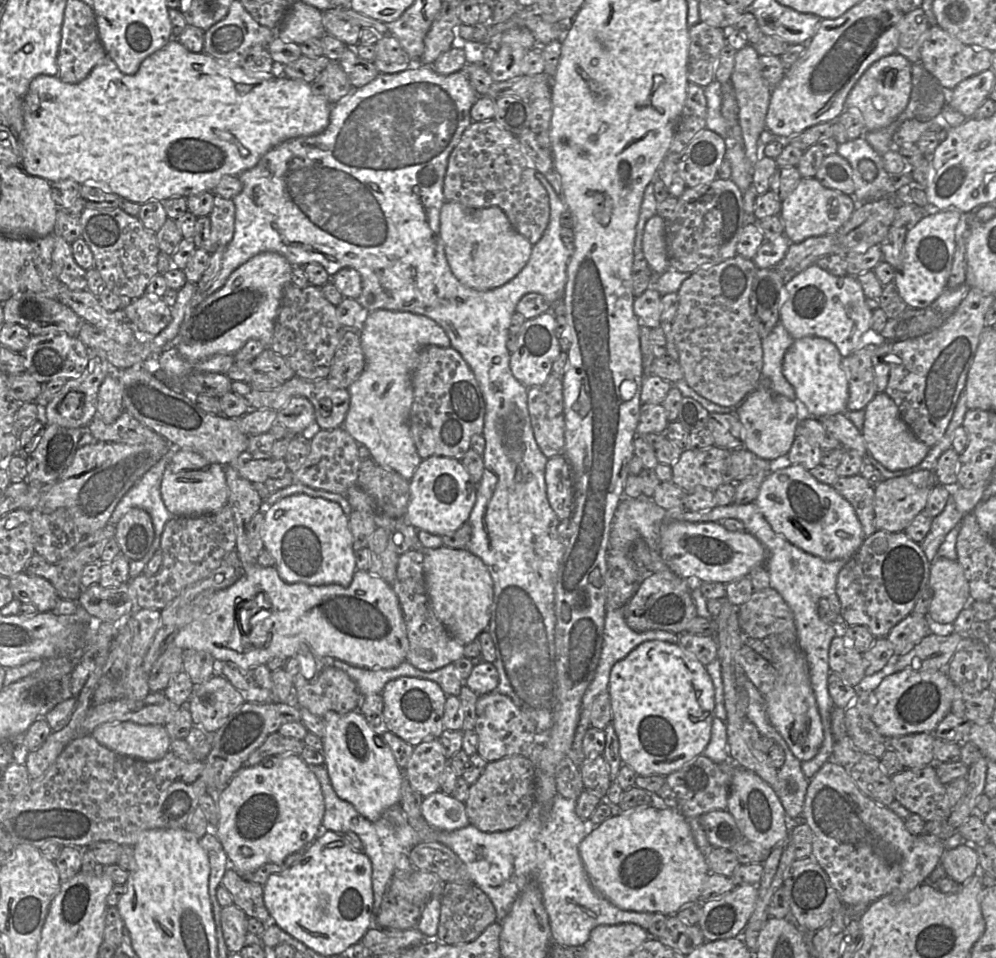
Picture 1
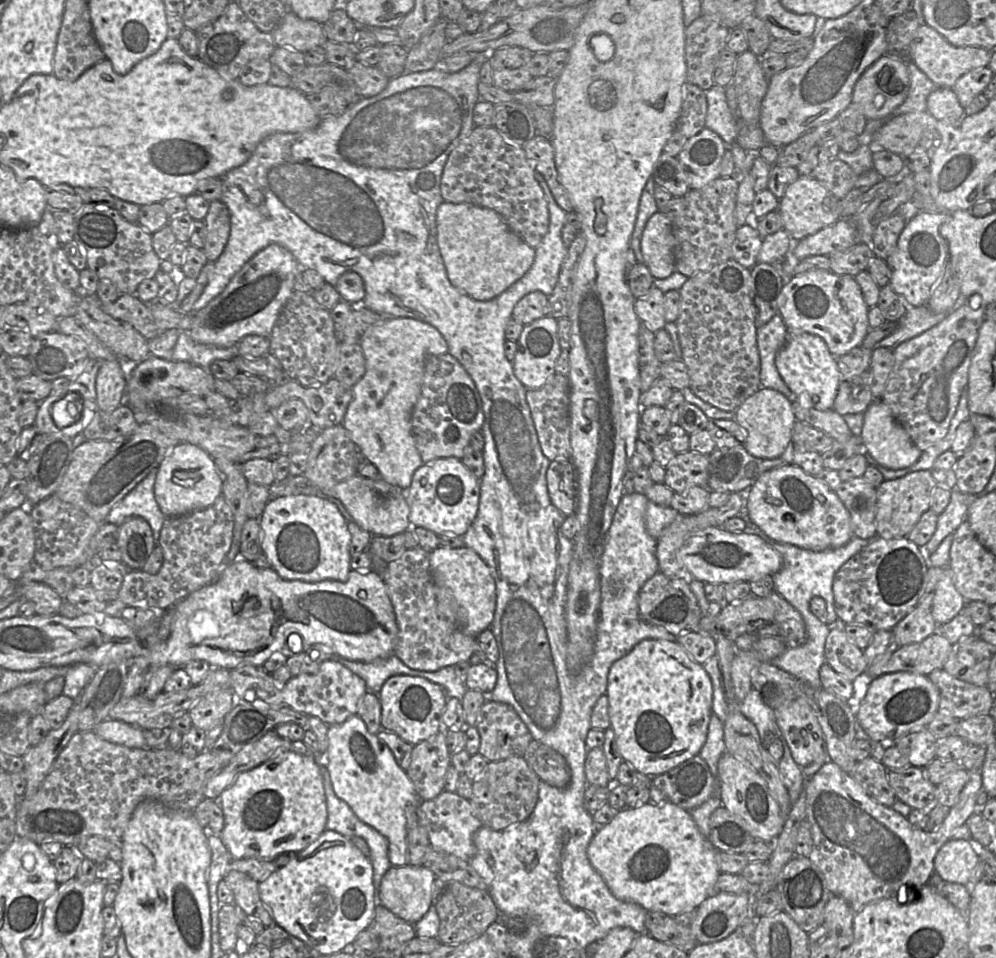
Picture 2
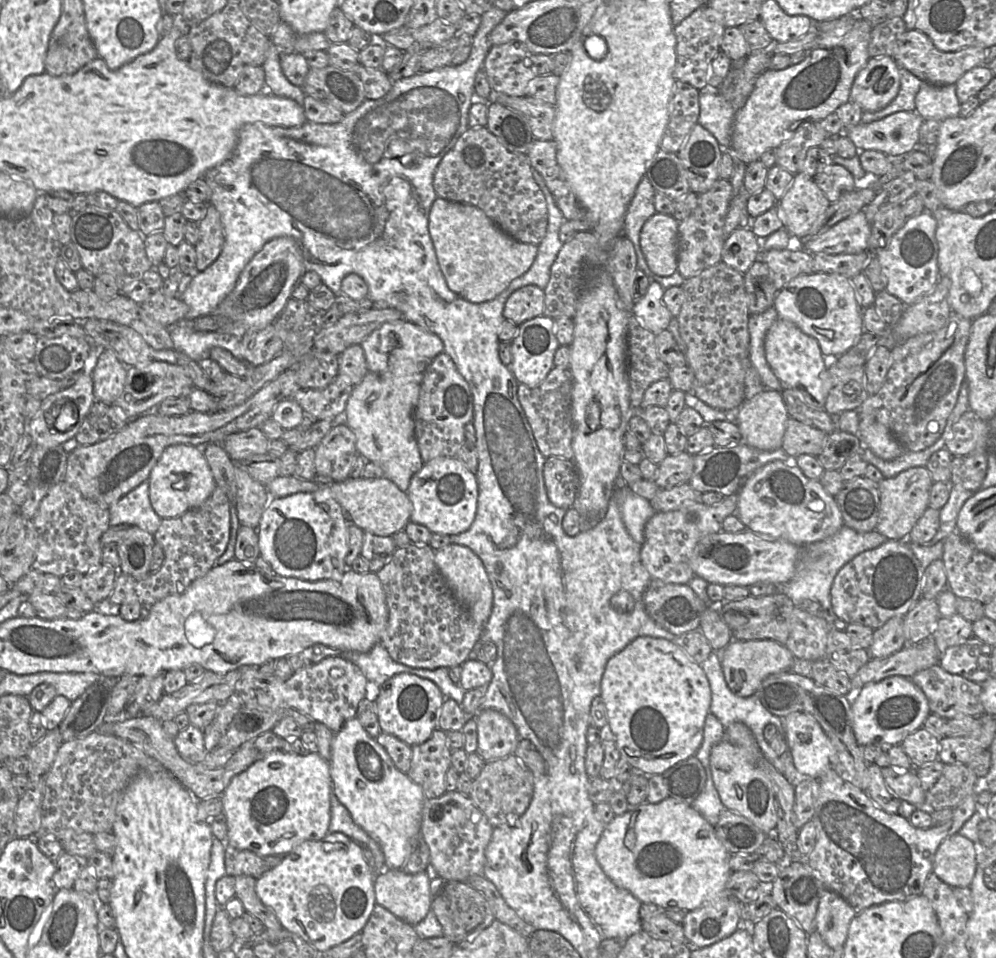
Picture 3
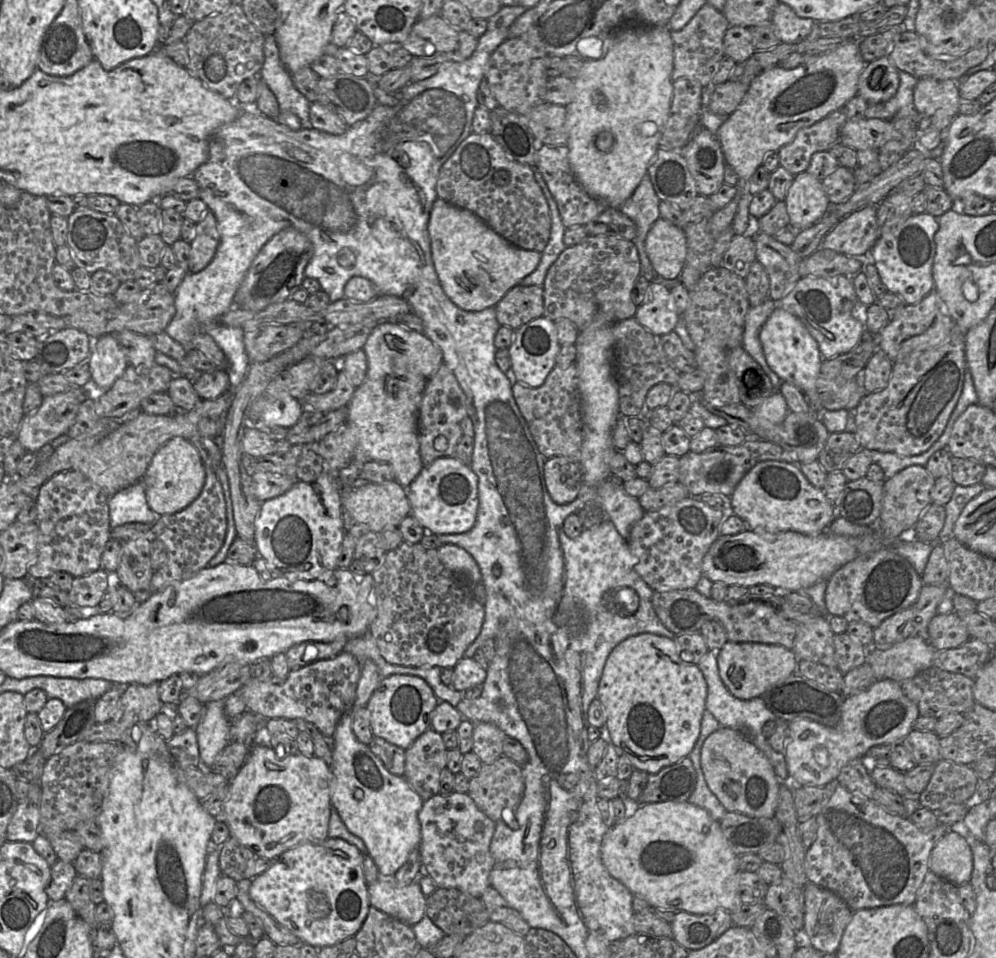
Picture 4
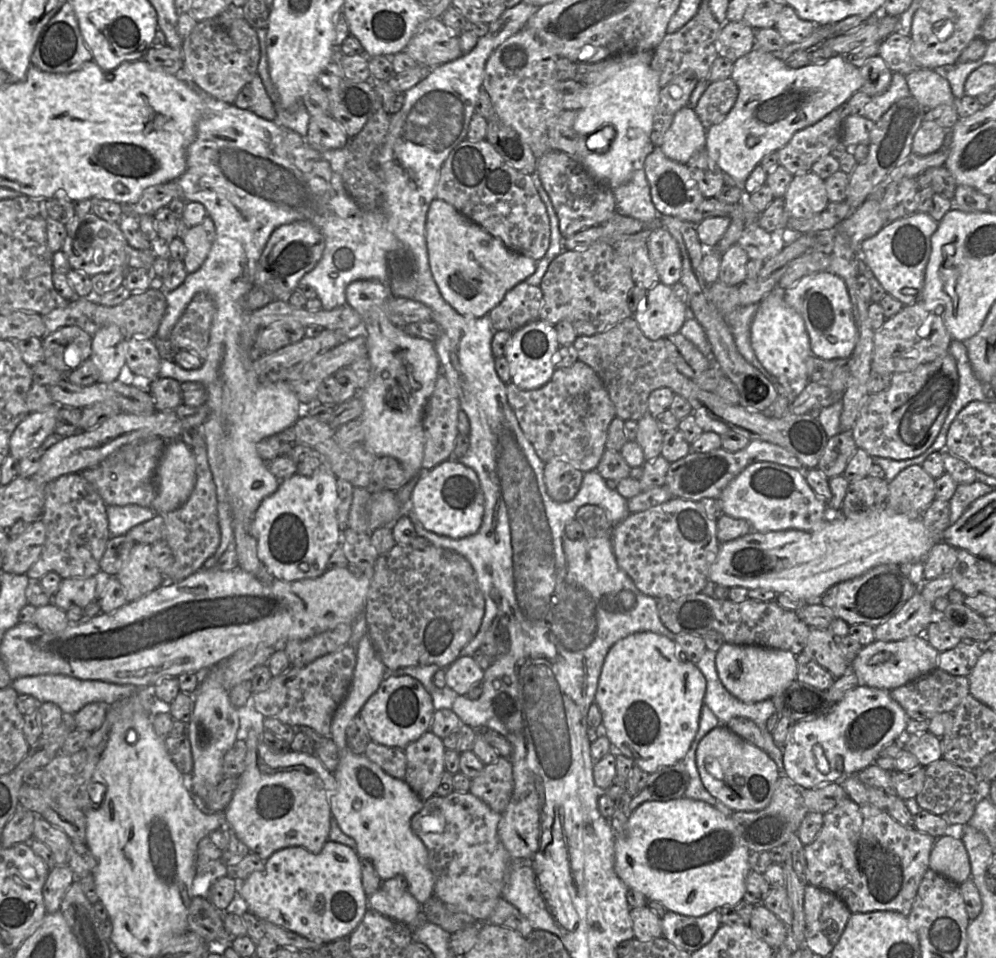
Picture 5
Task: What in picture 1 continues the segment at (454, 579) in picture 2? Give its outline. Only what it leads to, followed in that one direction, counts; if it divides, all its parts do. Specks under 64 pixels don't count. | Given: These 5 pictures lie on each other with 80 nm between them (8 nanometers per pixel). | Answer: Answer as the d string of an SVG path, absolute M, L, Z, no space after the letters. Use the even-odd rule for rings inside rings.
M442 546L425 551L423 571L426 593L437 619L462 645L476 641L491 618L493 580L487 567L468 550Z

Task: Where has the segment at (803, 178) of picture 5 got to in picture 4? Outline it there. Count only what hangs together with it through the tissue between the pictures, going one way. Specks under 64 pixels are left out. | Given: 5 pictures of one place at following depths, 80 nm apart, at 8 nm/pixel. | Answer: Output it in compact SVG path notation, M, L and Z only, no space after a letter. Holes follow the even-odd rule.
M808 172L794 176L784 202L789 227L794 231L813 226L828 212L830 205L821 181Z

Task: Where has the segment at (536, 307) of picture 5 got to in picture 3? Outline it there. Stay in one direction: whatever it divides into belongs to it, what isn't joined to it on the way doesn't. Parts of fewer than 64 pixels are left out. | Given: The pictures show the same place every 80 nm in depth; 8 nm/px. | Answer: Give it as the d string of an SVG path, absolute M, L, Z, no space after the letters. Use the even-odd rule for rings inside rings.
M527 285L514 291L507 299L503 317L517 326L535 317L543 315L544 291L534 285Z

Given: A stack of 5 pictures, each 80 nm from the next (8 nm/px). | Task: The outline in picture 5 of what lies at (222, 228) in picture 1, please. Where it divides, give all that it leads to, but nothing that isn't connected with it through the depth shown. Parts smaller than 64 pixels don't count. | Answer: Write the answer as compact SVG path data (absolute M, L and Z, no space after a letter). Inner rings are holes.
M209 216L187 231L182 242L187 250L183 264L188 274L198 270L204 263L215 240L215 235L215 225Z

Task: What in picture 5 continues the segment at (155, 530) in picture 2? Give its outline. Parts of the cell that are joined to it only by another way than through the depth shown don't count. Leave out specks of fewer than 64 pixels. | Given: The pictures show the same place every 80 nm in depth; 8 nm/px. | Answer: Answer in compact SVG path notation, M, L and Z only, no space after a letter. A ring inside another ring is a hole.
M137 504L110 505L106 508L110 538L125 535L134 526L153 519L157 513L153 508Z

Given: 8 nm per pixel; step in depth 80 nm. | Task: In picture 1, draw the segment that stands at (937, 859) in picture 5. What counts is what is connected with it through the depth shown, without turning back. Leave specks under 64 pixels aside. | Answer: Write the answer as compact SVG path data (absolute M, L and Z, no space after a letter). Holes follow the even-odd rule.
M966 844L945 850L940 864L946 876L959 884L965 884L979 872L979 856L974 848Z

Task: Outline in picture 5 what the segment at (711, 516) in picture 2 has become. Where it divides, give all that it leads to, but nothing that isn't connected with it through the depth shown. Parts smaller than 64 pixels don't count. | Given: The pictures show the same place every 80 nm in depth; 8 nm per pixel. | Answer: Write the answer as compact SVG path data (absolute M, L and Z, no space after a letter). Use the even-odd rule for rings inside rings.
M673 497L645 511L630 513L611 528L610 536L619 567L628 574L641 592L654 598L678 599L700 593L709 580L709 569L720 549L717 519L708 517L700 501L680 497Z

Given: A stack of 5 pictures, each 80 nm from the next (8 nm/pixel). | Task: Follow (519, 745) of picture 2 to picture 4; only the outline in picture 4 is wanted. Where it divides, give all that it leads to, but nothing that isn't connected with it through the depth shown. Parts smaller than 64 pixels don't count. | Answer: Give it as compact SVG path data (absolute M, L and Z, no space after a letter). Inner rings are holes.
M488 722L474 723L473 753L483 764L492 764L503 755L503 743L509 738L500 728Z

